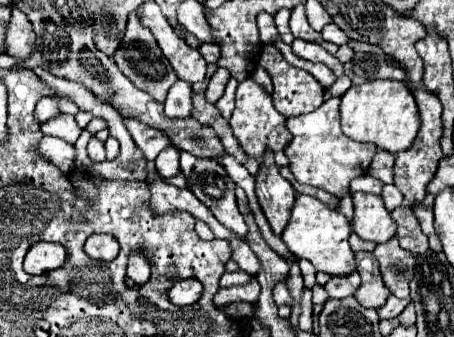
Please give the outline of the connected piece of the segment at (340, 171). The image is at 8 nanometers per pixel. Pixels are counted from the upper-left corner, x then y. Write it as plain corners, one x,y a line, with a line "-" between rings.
332,97
324,101
316,111
290,117
286,127
294,135
292,143
286,147
286,157
290,159
290,171
294,173
298,183
306,183
318,189
324,189
338,199
350,195
350,181
362,173
368,173
370,161
376,155
376,145
372,143
358,143
348,139
340,131
340,113
338,113
340,99

